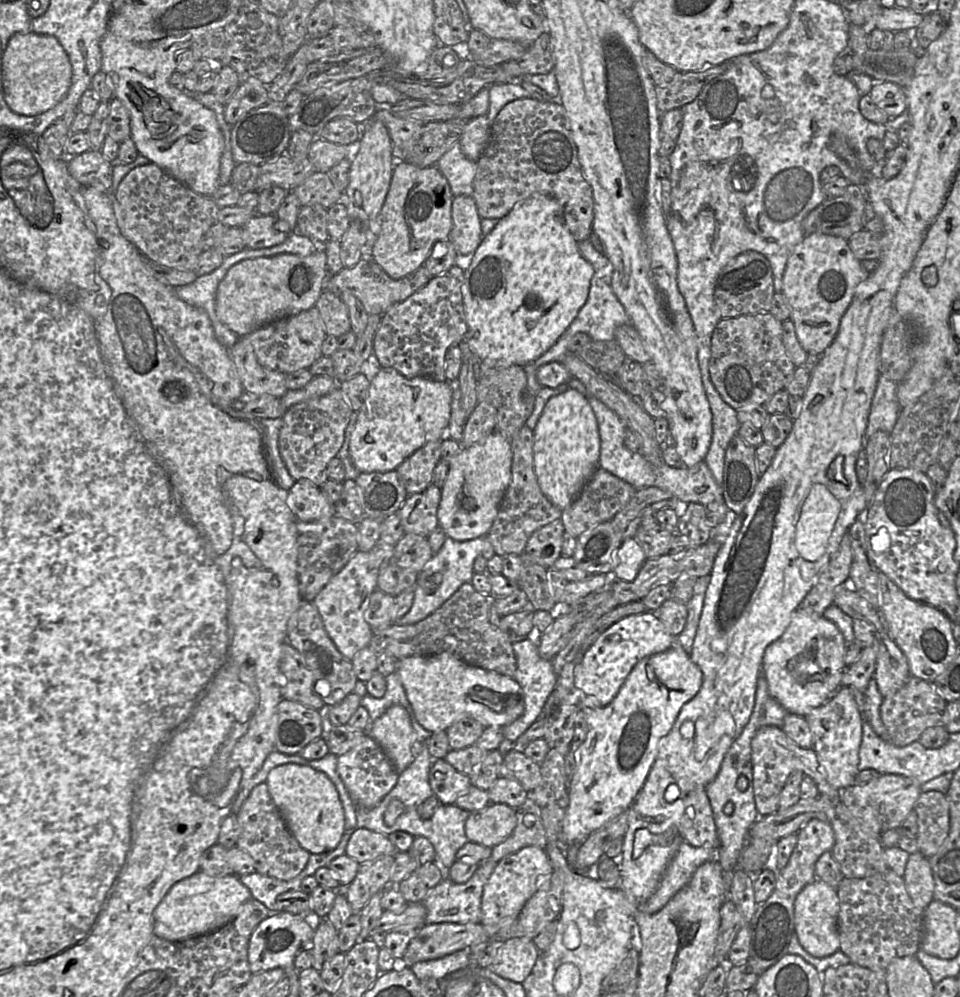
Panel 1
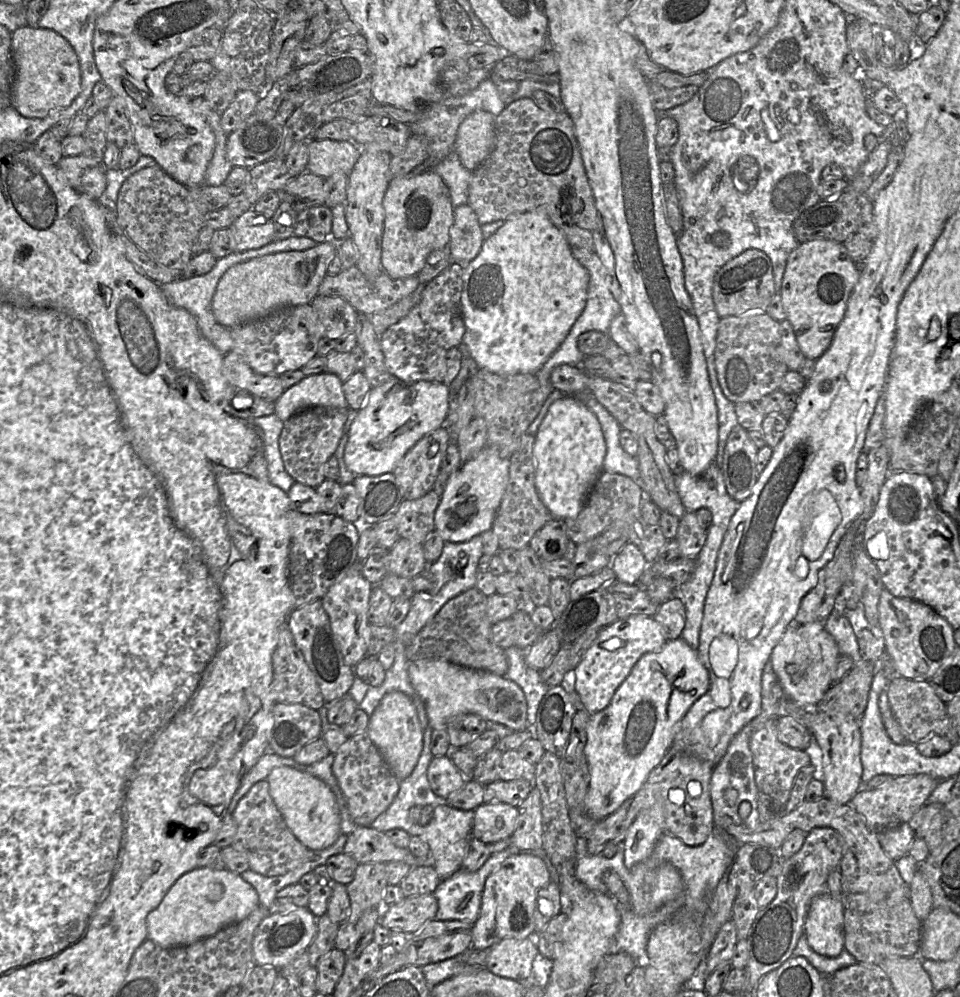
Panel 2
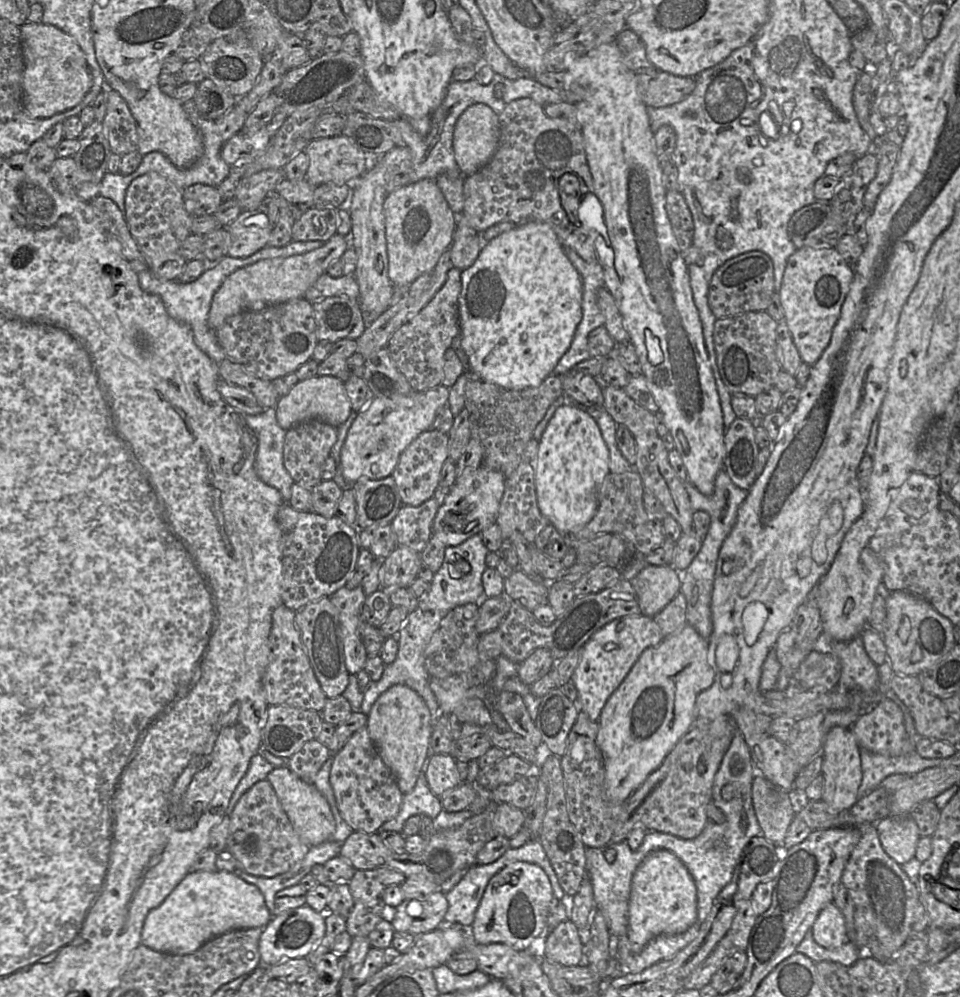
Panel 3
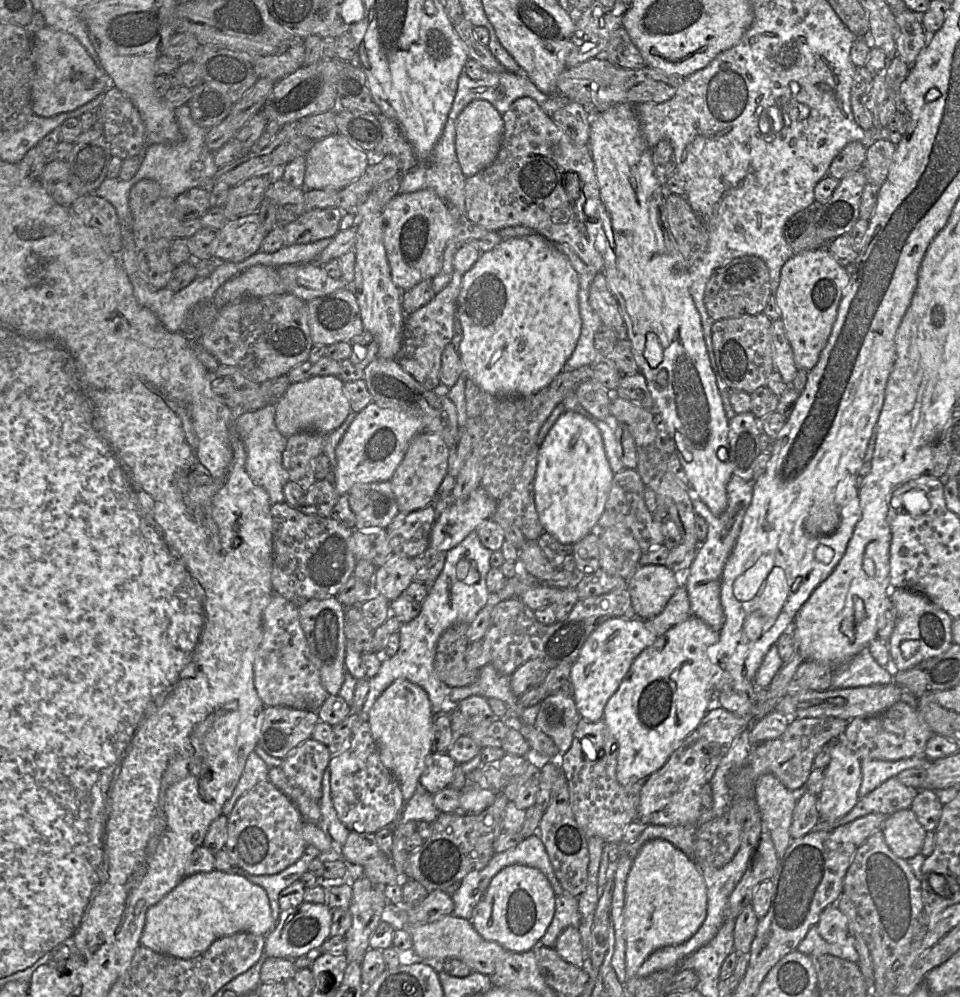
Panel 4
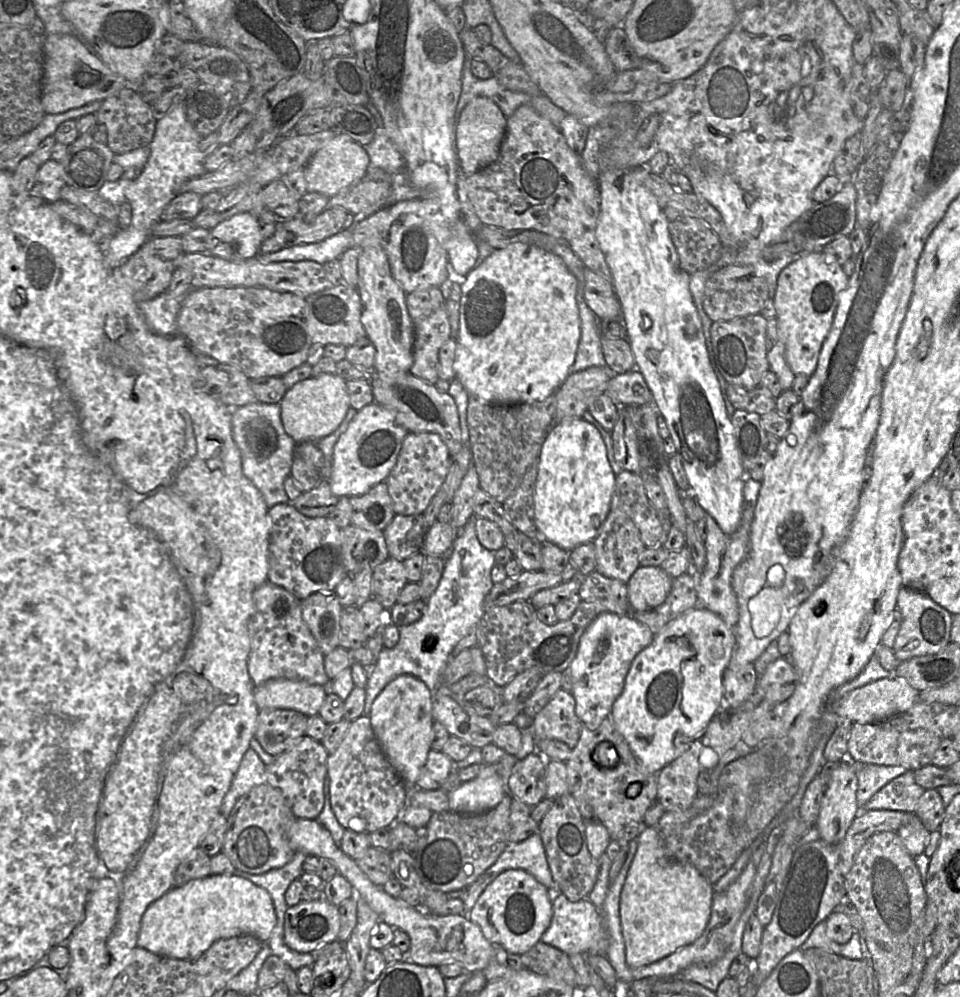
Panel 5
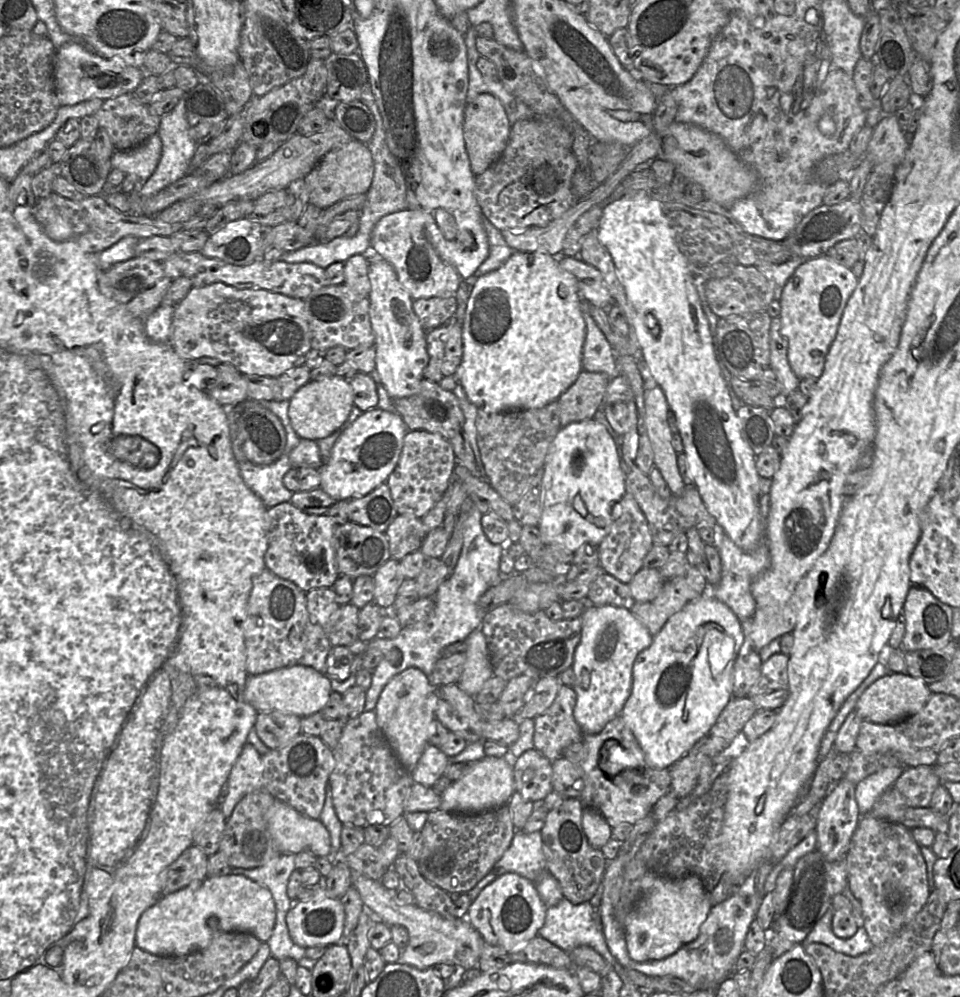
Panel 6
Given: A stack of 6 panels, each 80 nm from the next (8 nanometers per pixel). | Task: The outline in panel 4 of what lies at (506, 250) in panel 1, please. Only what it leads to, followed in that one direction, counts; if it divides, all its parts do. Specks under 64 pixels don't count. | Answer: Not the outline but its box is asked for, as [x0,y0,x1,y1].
[458,234,580,397]

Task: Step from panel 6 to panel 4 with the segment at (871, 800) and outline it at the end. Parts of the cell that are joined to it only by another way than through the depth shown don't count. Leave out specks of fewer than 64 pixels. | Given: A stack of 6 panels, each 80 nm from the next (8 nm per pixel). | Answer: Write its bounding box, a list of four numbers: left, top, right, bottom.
[858,756,933,799]

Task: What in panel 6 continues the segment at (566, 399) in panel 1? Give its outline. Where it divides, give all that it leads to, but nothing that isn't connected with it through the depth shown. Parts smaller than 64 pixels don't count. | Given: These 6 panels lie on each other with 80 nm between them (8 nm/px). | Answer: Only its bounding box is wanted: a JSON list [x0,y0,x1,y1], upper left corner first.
[537,419,626,553]

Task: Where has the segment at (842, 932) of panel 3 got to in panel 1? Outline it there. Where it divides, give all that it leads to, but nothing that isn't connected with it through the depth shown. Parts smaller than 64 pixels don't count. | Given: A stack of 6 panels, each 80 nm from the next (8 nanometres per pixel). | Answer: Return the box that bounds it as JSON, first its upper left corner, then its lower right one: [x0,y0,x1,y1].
[794,879,840,958]

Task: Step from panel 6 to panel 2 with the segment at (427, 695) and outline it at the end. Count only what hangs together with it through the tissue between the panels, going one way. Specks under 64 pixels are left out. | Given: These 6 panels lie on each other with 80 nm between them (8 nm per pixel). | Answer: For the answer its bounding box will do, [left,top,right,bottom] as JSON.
[367,691,424,781]

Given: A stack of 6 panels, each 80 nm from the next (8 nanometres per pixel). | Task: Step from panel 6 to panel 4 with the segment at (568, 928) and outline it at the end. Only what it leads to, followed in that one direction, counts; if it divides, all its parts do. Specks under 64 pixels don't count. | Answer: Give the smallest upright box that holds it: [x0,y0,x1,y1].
[540,894,581,948]

